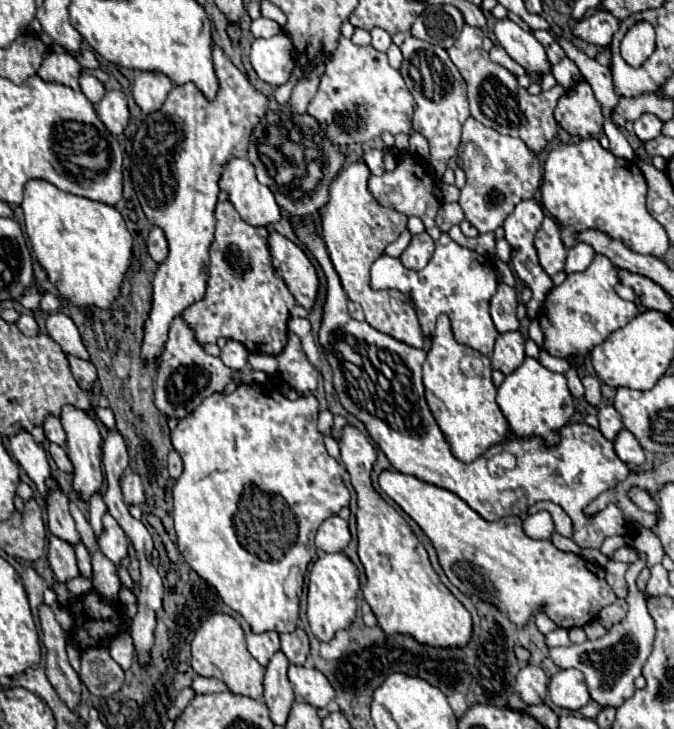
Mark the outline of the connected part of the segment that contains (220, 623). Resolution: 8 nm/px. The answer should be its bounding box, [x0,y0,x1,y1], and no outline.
[191,613,263,699]

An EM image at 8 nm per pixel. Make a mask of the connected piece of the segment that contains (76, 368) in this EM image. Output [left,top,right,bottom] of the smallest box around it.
[67,355,97,391]

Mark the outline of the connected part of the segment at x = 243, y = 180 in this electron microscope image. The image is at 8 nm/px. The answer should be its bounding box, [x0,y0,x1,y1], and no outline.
[223,159,281,227]

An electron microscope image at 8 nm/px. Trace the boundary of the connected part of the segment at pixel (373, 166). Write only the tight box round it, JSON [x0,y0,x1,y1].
[363,149,383,176]

